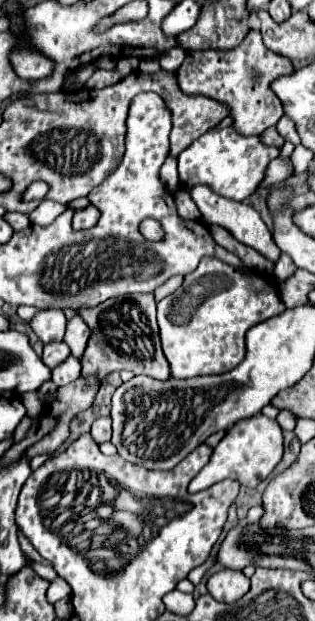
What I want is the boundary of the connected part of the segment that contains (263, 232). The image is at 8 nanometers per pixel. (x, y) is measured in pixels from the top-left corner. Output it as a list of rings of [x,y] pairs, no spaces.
[[[178,185],[176,189],[186,189],[192,197],[192,201],[198,205],[200,213],[202,213],[202,219],[208,223],[208,225],[222,225],[224,229],[228,229],[240,243],[256,249],[258,253],[262,253],[266,259],[270,259],[272,263],[276,263],[280,259],[280,249],[278,245],[274,243],[272,239],[272,233],[270,229],[266,227],[266,223],[260,219],[260,213],[256,209],[252,209],[250,205],[246,203],[238,203],[238,201],[228,201],[224,197],[220,197],[218,193],[214,193],[208,185]]]

